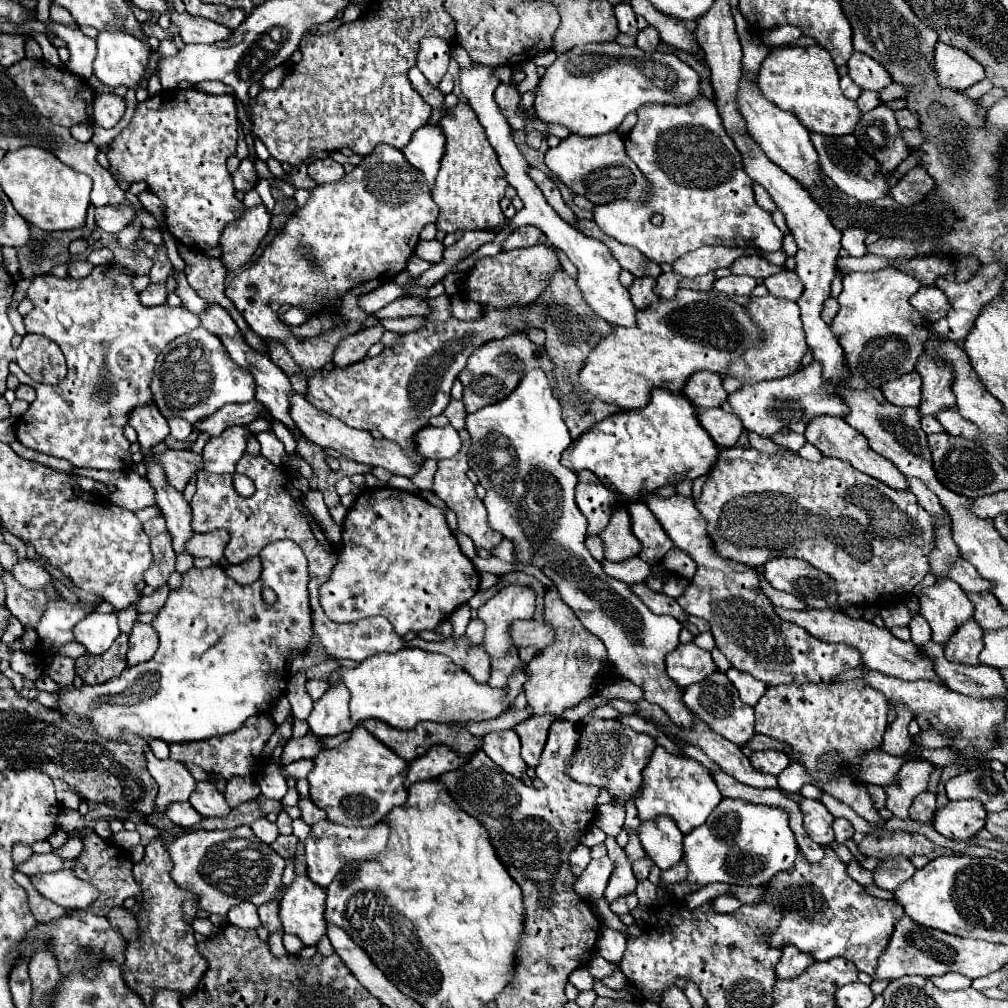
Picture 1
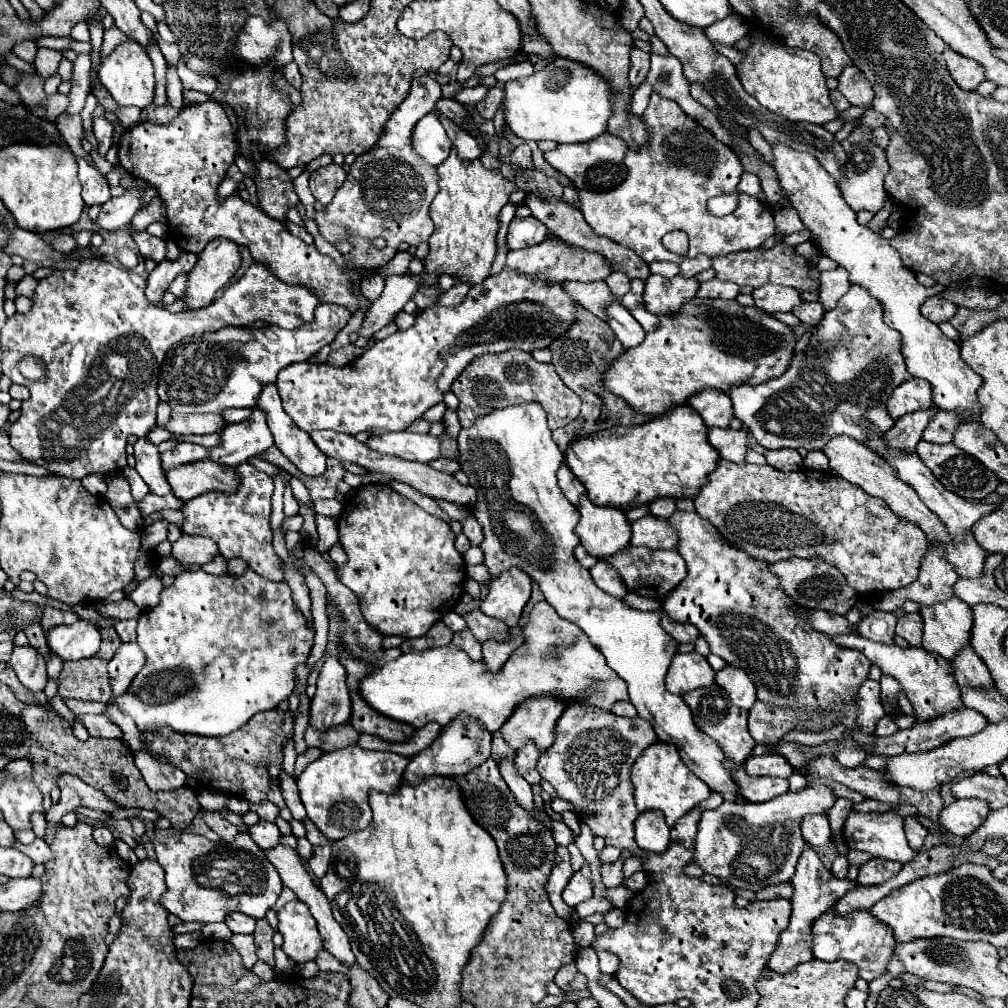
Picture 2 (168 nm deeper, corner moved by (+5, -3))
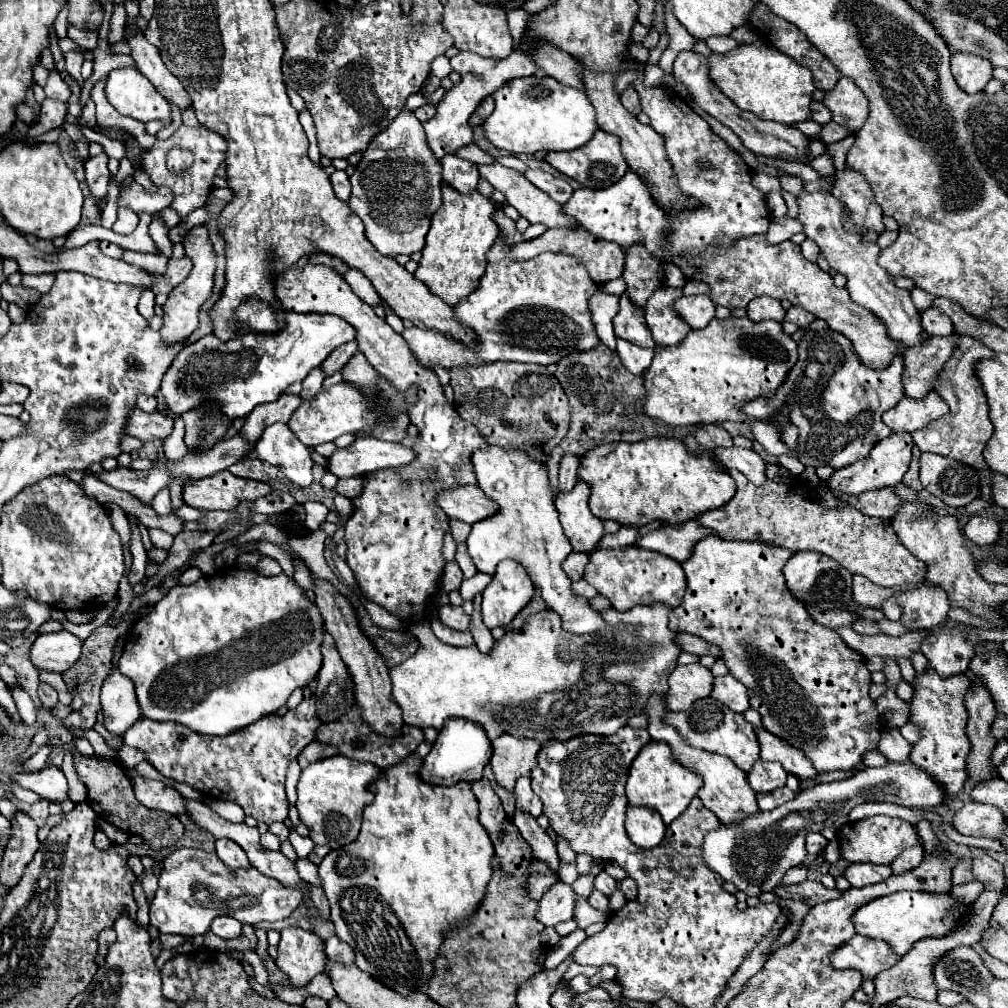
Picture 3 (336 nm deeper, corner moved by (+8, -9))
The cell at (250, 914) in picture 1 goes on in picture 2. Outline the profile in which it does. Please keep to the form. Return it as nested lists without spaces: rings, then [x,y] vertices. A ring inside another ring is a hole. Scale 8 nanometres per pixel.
[[[236,912],[228,914],[224,922],[234,934],[252,934],[254,926],[256,926],[256,920],[252,920],[250,916],[244,916],[244,914],[236,914]]]

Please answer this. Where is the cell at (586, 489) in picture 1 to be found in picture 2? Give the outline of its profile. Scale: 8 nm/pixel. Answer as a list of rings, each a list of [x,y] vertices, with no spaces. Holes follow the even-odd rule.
[[[566,464],[560,466],[558,470],[558,486],[562,490],[562,494],[574,504],[578,506],[578,498],[586,492],[584,484],[580,484],[580,480],[576,480],[576,476],[570,472],[570,468]]]

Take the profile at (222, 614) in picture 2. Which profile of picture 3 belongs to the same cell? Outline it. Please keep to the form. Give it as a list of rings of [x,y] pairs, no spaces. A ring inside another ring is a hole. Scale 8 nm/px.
[[[229,568],[225,572],[213,574],[213,576],[203,576],[199,578],[195,584],[177,584],[175,588],[171,588],[155,606],[149,614],[141,616],[129,630],[127,640],[125,640],[125,652],[119,660],[119,668],[123,674],[127,674],[133,684],[135,684],[135,692],[137,692],[137,700],[139,700],[139,708],[143,712],[143,716],[157,720],[157,722],[177,722],[187,726],[189,730],[197,732],[197,734],[205,734],[205,736],[227,736],[233,734],[237,730],[241,730],[243,726],[249,726],[253,722],[257,722],[259,718],[277,712],[279,708],[285,706],[287,698],[291,696],[291,692],[299,686],[309,684],[321,666],[321,646],[323,640],[323,618],[319,614],[319,608],[315,604],[309,602],[309,598],[305,598],[305,592],[293,582],[289,580],[285,574],[279,576],[261,576],[257,570],[239,570],[239,568]]]

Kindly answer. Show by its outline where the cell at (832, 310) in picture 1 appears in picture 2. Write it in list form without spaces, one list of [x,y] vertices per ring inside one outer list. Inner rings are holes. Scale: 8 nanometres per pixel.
[[[804,302],[804,304],[796,306],[796,308],[792,310],[792,314],[798,316],[800,322],[804,322],[804,324],[818,326],[820,320],[822,320],[822,316],[824,316],[824,308],[822,308],[820,302]]]

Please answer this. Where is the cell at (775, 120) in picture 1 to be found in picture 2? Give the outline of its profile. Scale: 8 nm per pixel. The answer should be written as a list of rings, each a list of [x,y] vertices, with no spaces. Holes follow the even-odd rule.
[[[776,144],[774,168],[780,176],[782,188],[788,192],[794,208],[798,210],[800,220],[812,232],[812,236],[816,236],[820,248],[824,250],[824,256],[846,268],[850,274],[850,282],[868,290],[870,296],[882,304],[884,322],[902,334],[902,352],[908,372],[914,378],[922,378],[932,384],[938,408],[960,408],[964,412],[962,418],[970,422],[976,420],[980,416],[976,390],[982,384],[982,378],[972,372],[968,364],[960,358],[960,346],[954,340],[946,338],[936,324],[920,314],[920,306],[924,304],[924,300],[944,288],[940,288],[938,284],[932,288],[920,286],[916,274],[902,264],[898,252],[890,248],[888,240],[856,222],[856,212],[840,196],[836,180],[828,176],[824,168],[820,168],[814,156],[790,150],[786,144]]]

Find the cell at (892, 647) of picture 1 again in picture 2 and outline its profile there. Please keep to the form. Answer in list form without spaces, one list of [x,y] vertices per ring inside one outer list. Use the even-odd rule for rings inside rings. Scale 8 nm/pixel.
[[[850,634],[850,636],[834,636],[832,638],[836,644],[846,646],[846,648],[856,648],[860,650],[872,664],[878,664],[880,670],[900,682],[904,688],[912,708],[914,708],[914,718],[916,722],[926,722],[936,716],[942,716],[944,712],[960,710],[964,704],[960,700],[960,686],[954,680],[954,670],[948,660],[942,656],[930,654],[924,648],[900,648],[896,644],[876,644],[870,640],[864,640],[860,634]]]

